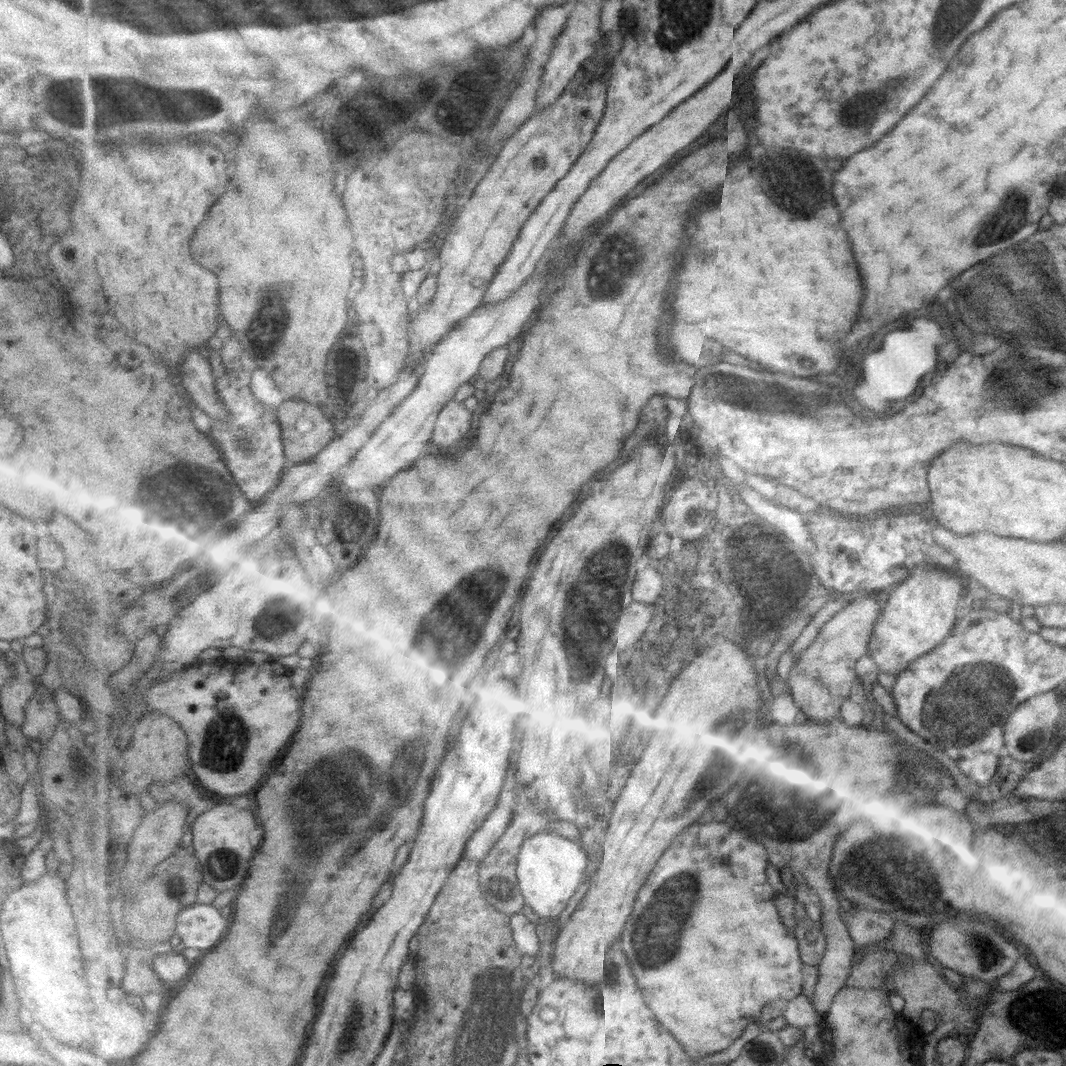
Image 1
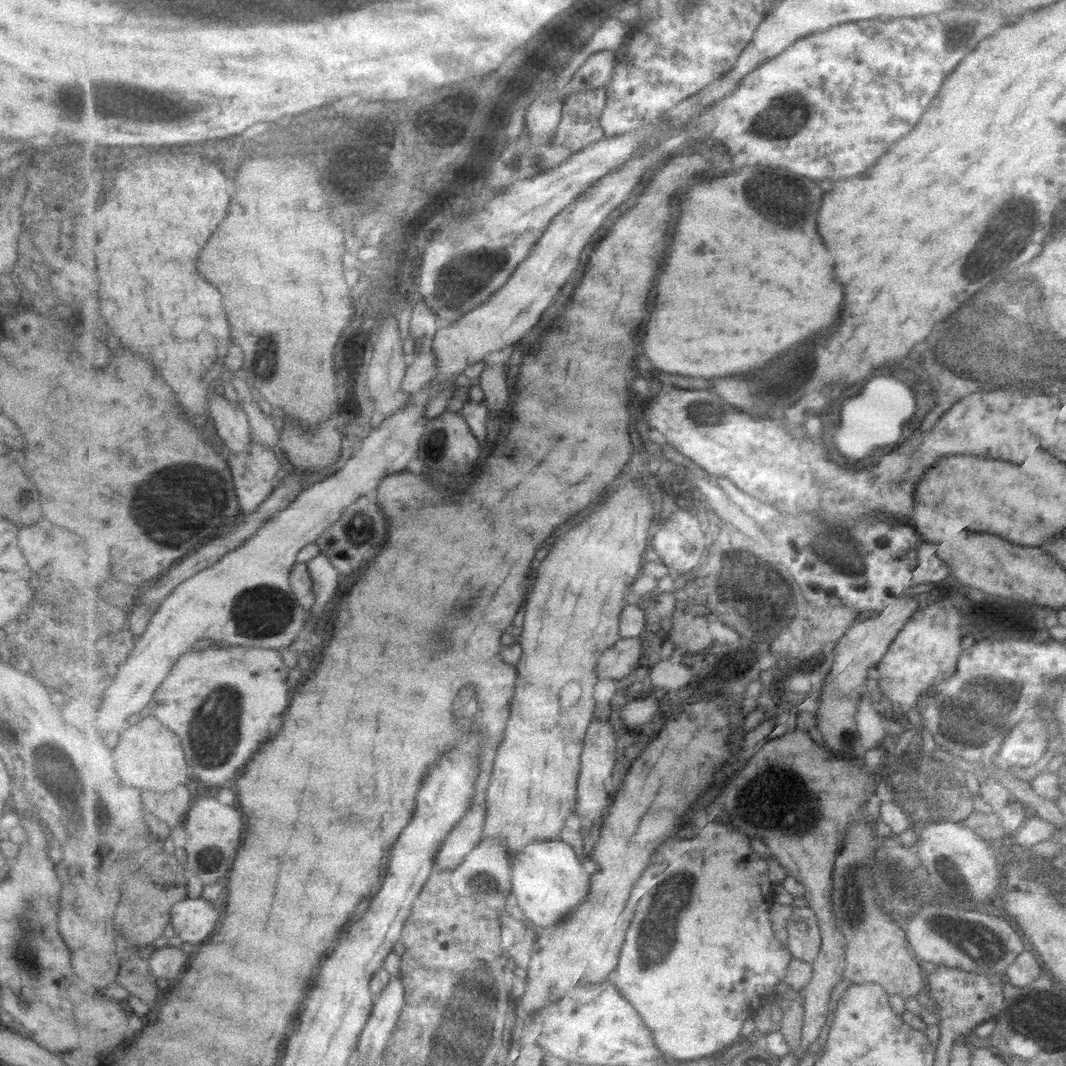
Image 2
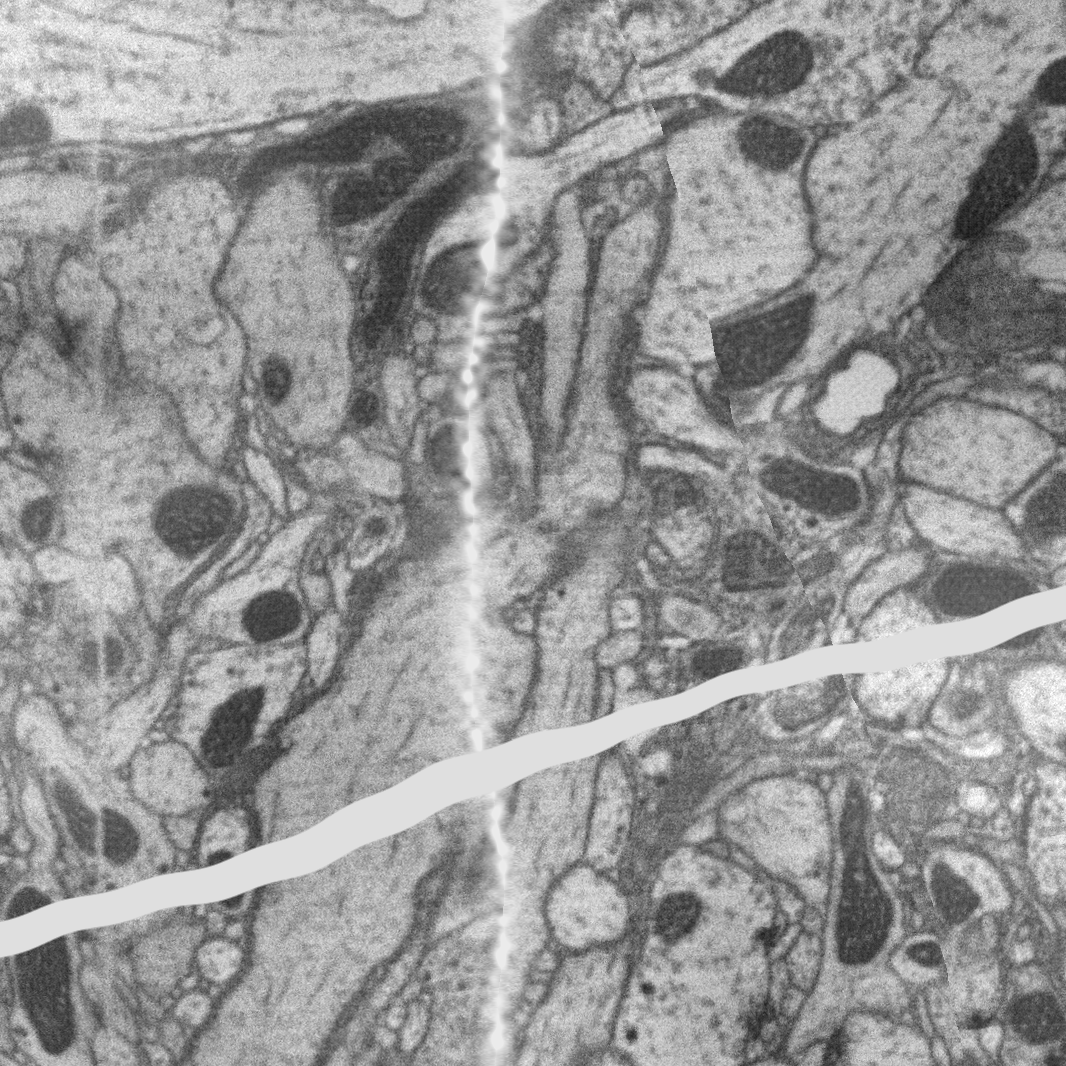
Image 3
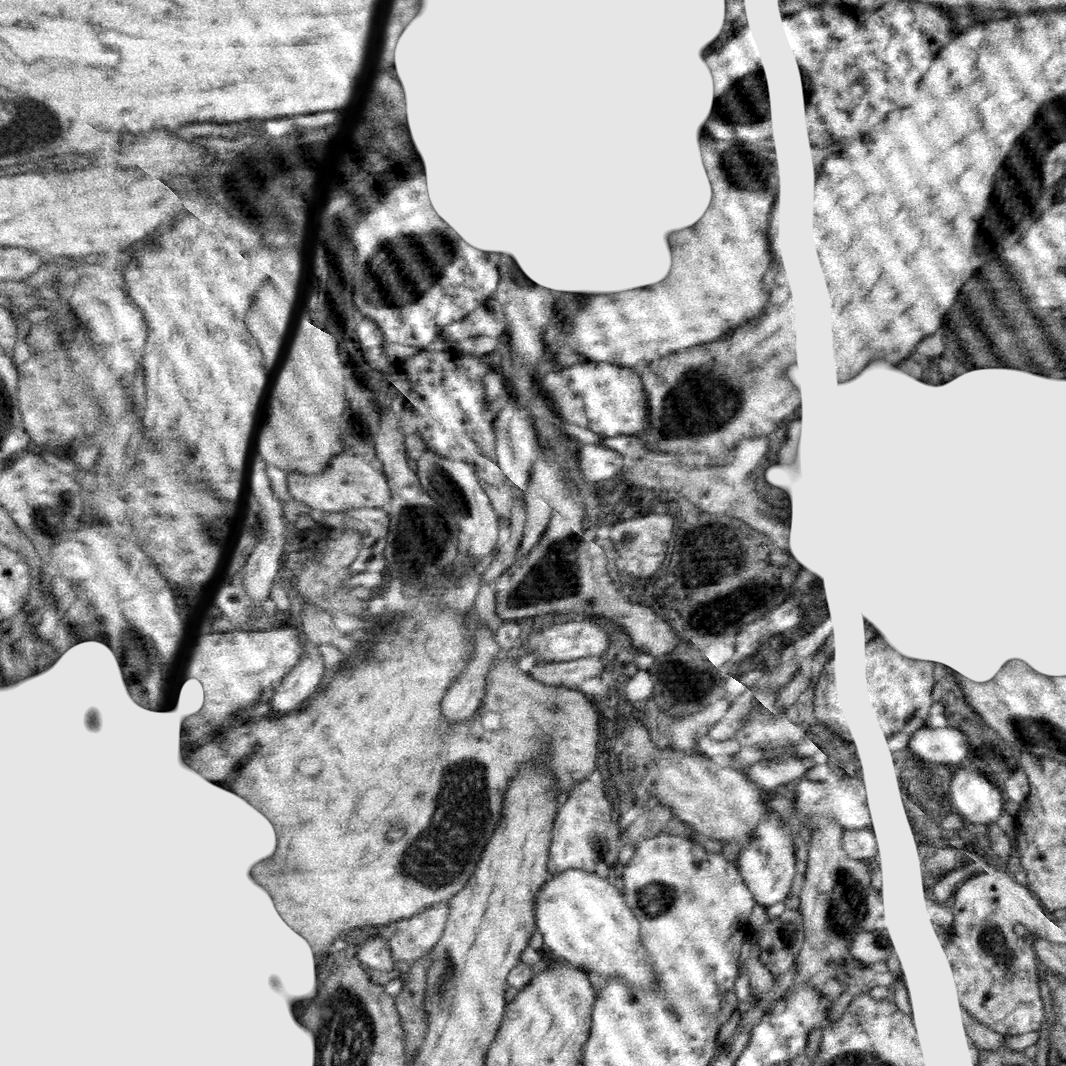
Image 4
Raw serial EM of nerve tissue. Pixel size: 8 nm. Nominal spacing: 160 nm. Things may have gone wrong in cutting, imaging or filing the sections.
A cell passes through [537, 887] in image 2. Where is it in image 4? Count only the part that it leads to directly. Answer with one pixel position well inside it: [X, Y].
[586, 922]

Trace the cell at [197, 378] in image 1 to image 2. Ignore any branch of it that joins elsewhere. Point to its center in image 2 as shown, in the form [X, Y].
[232, 423]

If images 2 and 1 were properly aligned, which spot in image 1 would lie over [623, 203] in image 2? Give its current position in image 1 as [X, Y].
[622, 206]

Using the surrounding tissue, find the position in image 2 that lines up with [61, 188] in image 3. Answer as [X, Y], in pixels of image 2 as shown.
[53, 188]

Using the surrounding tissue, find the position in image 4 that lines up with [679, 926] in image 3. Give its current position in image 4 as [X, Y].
[655, 916]

